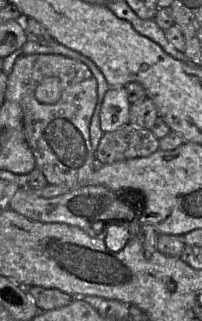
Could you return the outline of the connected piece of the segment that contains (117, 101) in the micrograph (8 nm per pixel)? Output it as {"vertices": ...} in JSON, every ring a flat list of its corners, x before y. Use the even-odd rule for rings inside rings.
{"vertices":[[126,87,107,90,100,108,100,127,112,132,129,123,131,103]]}

